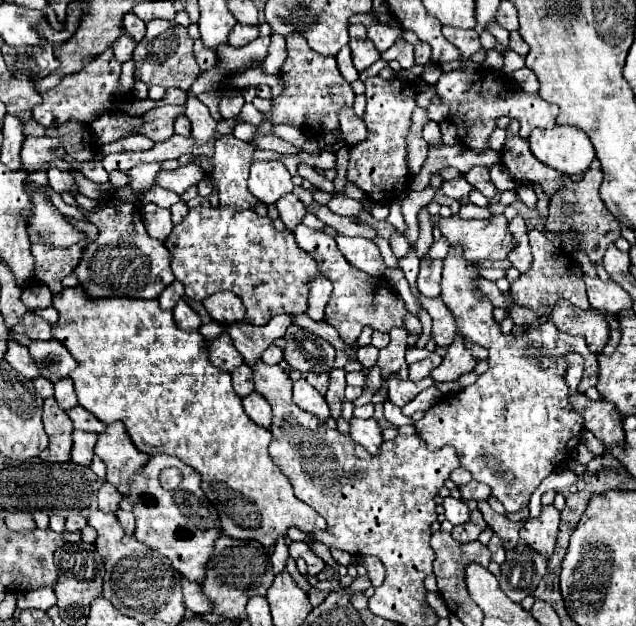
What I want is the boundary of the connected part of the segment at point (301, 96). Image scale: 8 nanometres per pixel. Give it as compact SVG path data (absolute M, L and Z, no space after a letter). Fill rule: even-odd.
M291 35L287 37L287 59L279 75L285 81L285 89L279 97L271 99L271 111L263 113L267 121L285 123L315 137L339 131L339 113L347 107L353 107L355 93L341 77L335 57L323 57L309 49L303 37Z

